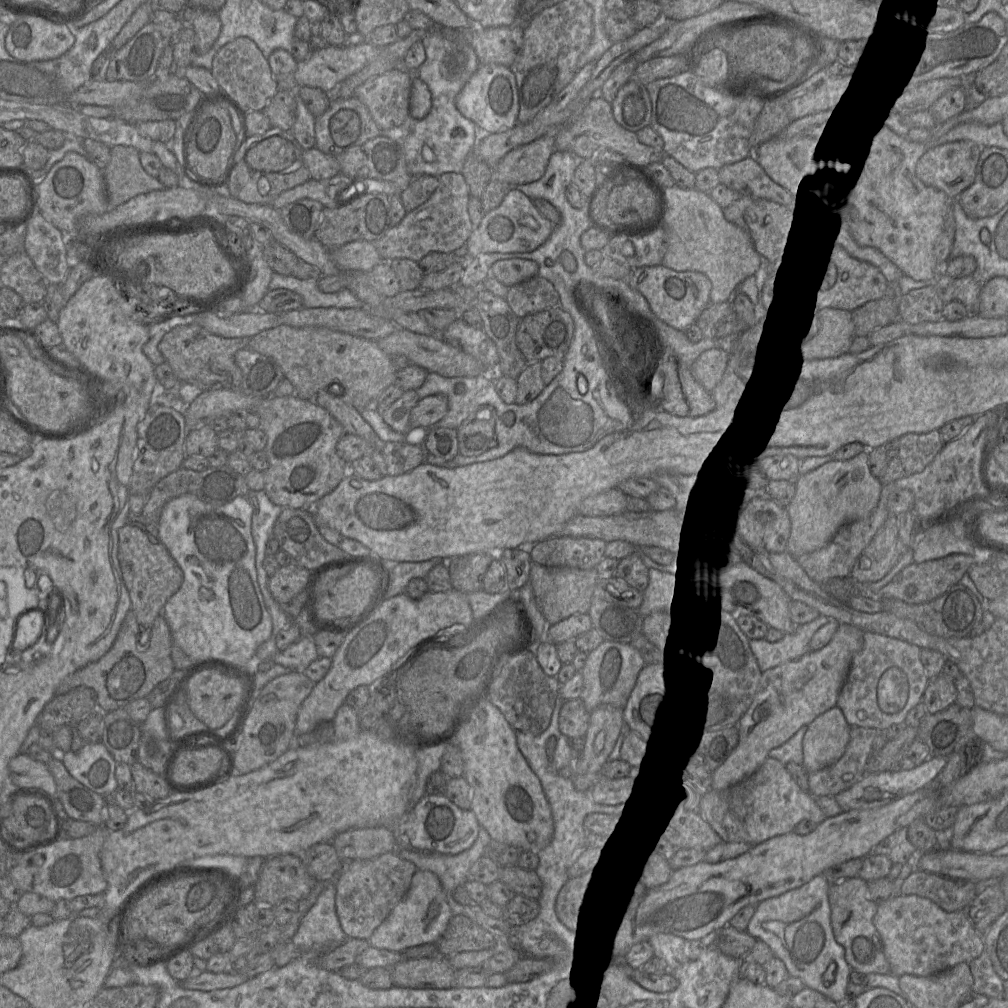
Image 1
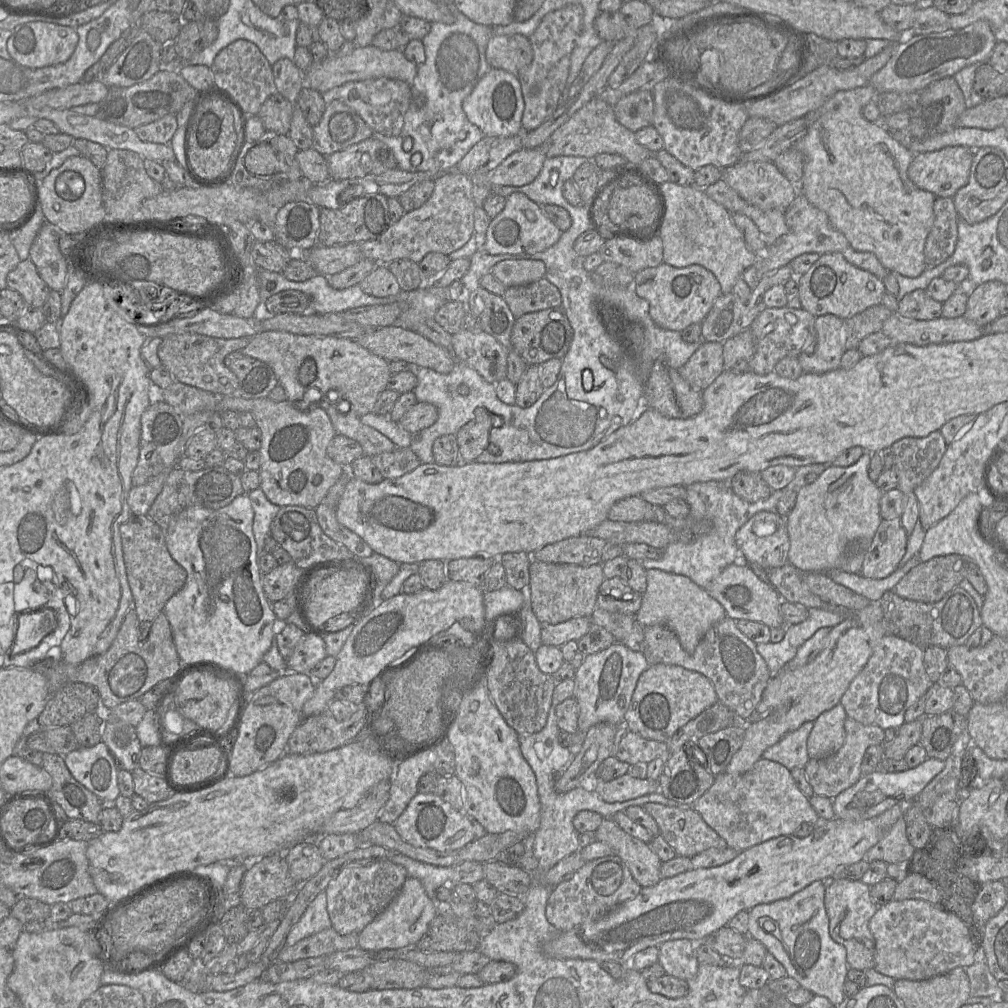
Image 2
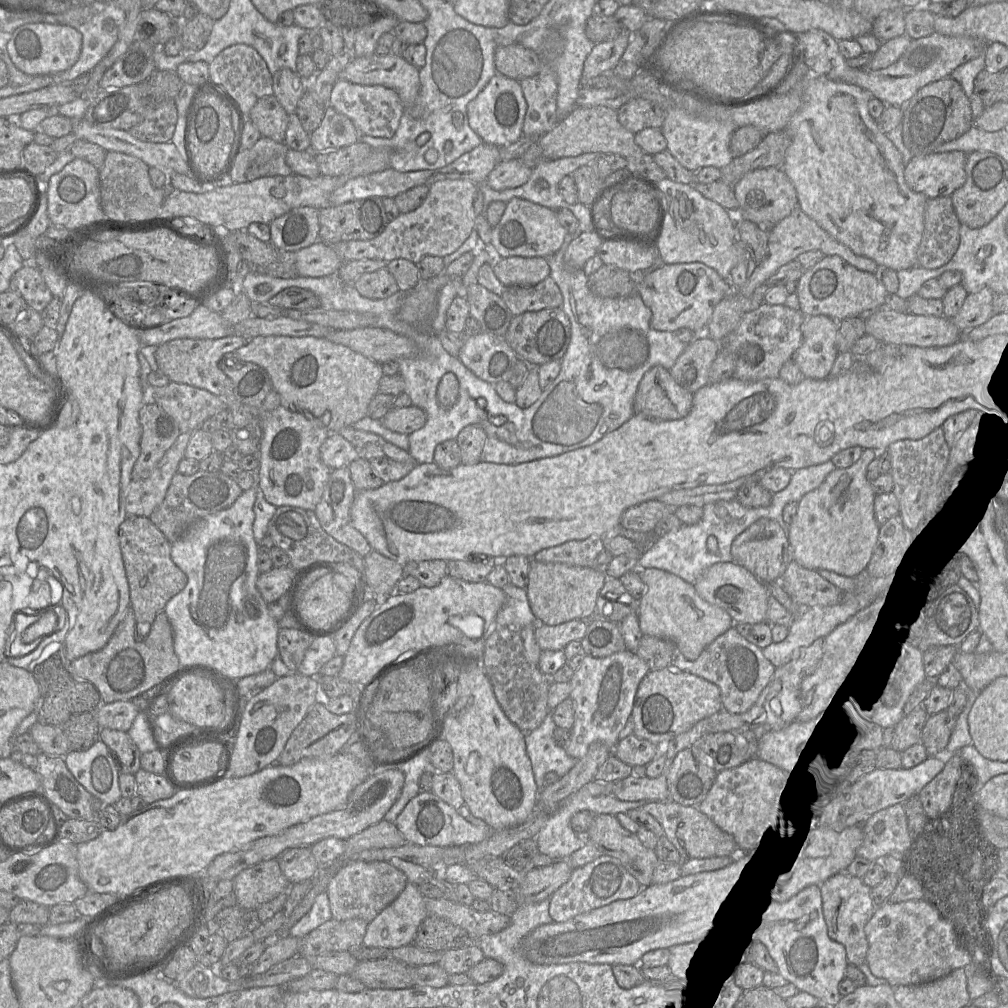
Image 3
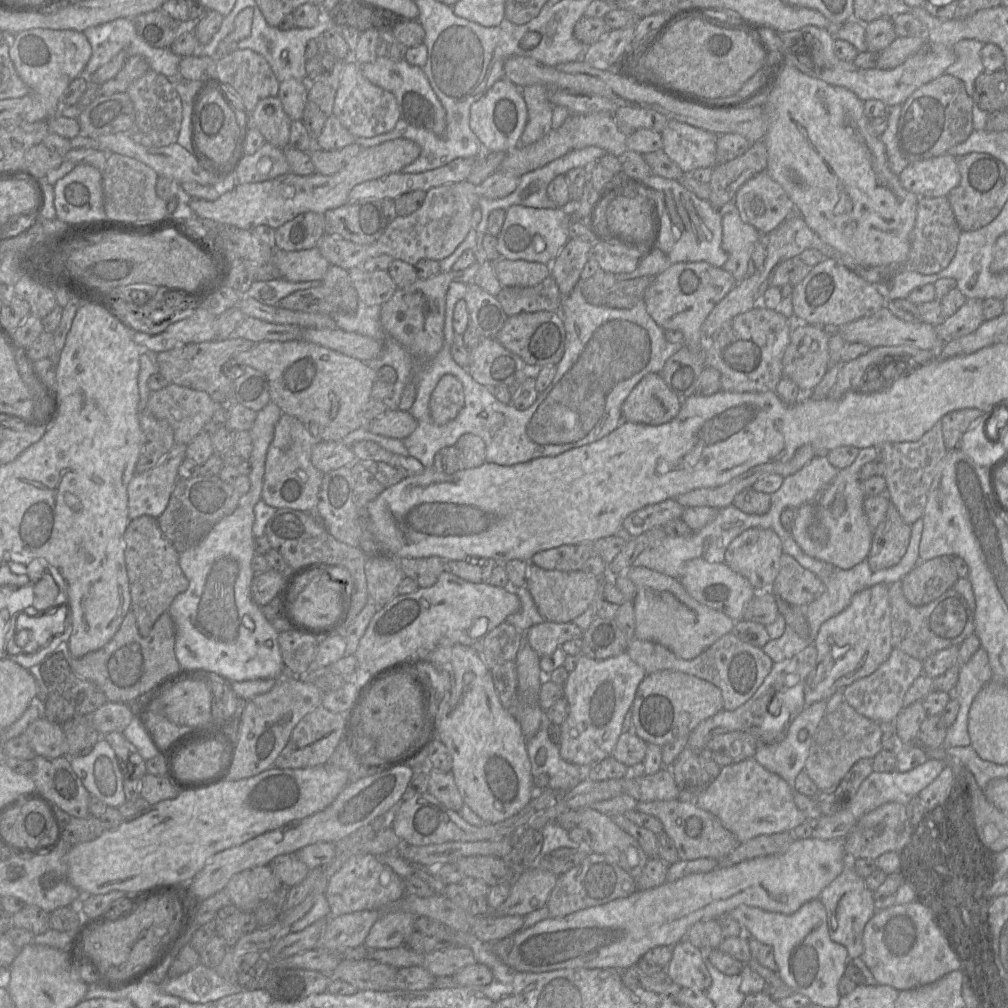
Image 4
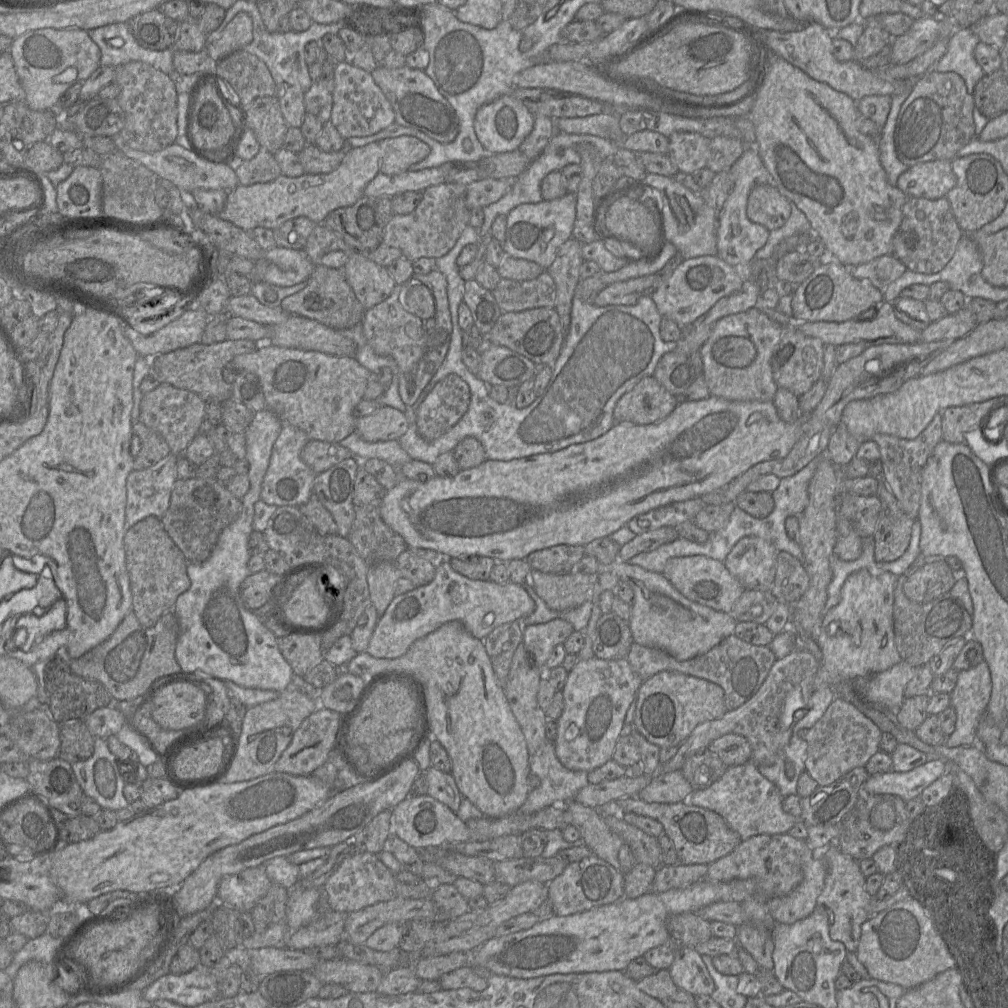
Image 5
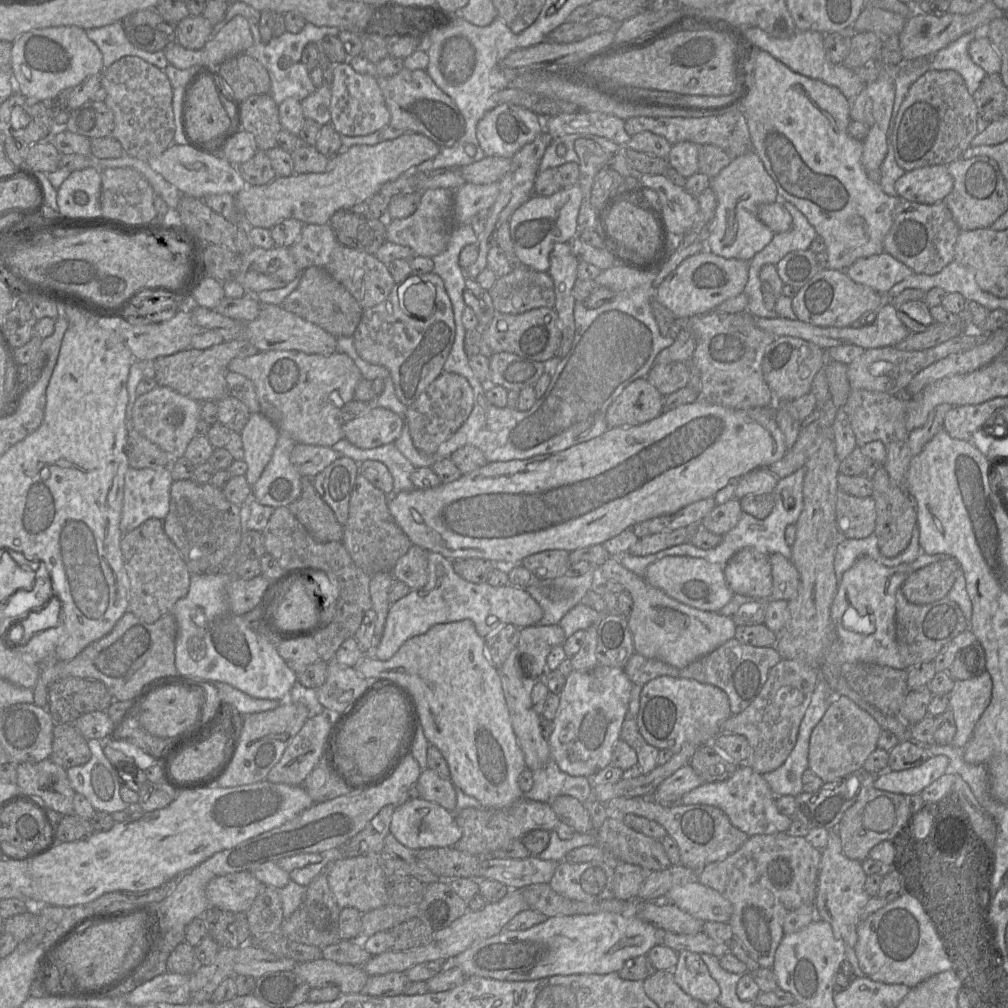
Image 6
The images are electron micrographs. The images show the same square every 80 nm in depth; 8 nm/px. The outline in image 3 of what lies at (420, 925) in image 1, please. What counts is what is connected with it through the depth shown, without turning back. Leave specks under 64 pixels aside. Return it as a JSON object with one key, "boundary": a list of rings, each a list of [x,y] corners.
{"boundary":[[[408,881],[398,897],[368,922],[362,947],[397,949],[410,945],[428,915],[425,897]]]}

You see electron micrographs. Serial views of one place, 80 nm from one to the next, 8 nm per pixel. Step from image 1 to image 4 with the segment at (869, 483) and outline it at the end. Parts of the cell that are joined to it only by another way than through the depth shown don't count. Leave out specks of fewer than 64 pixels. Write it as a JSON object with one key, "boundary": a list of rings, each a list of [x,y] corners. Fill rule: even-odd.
{"boundary":[[[878,447],[860,449],[854,462],[839,470],[814,502],[803,504],[797,509],[790,533],[805,554],[843,570],[851,569],[868,558],[873,530],[863,509],[865,495],[861,489],[859,471],[866,463],[873,462],[878,455]],[[815,520],[819,520],[828,531],[829,540],[826,545],[816,543],[808,533],[809,525]]]}

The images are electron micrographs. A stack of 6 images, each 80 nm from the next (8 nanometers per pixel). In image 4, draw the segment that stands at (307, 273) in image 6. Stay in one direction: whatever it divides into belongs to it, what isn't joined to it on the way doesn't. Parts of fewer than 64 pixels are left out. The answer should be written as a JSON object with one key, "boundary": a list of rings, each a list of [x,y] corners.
{"boundary":[[[330,265],[316,287],[298,290],[280,299],[280,308],[310,313],[354,313],[358,295],[349,278],[349,270]]]}

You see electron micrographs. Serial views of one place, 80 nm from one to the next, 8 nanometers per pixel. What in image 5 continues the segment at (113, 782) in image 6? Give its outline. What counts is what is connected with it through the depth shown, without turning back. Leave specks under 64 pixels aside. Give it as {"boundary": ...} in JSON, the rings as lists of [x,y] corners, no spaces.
{"boundary":[[[95,737],[94,753],[87,760],[72,763],[72,769],[76,779],[85,795],[94,798],[103,809],[118,811],[129,806],[123,789],[125,786],[124,772],[132,765],[119,763],[117,758],[108,748],[107,741],[104,738]]]}

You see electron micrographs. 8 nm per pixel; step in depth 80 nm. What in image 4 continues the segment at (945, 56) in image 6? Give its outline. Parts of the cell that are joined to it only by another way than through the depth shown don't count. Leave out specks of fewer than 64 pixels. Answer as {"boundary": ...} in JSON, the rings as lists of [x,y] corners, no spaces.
{"boundary":[[[963,39],[952,46],[956,61],[945,70],[945,74],[963,81],[966,92],[973,97],[976,78],[985,71],[981,49],[983,43],[975,39]]]}

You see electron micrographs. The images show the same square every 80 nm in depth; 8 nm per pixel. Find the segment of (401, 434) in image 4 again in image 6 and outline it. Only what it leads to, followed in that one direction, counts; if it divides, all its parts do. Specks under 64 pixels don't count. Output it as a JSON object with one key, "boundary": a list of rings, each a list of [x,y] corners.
{"boundary":[[[376,407],[342,425],[344,438],[361,449],[394,443],[403,430],[405,419],[395,412]]]}

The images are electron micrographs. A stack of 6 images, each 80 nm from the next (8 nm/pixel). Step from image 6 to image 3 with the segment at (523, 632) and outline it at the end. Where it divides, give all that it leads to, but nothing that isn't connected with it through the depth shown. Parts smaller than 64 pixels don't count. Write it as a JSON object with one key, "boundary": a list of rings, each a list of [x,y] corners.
{"boundary":[[[574,619],[555,626],[537,622],[535,639],[541,651],[563,650],[571,641],[581,641],[587,628],[586,622],[580,619]]]}

